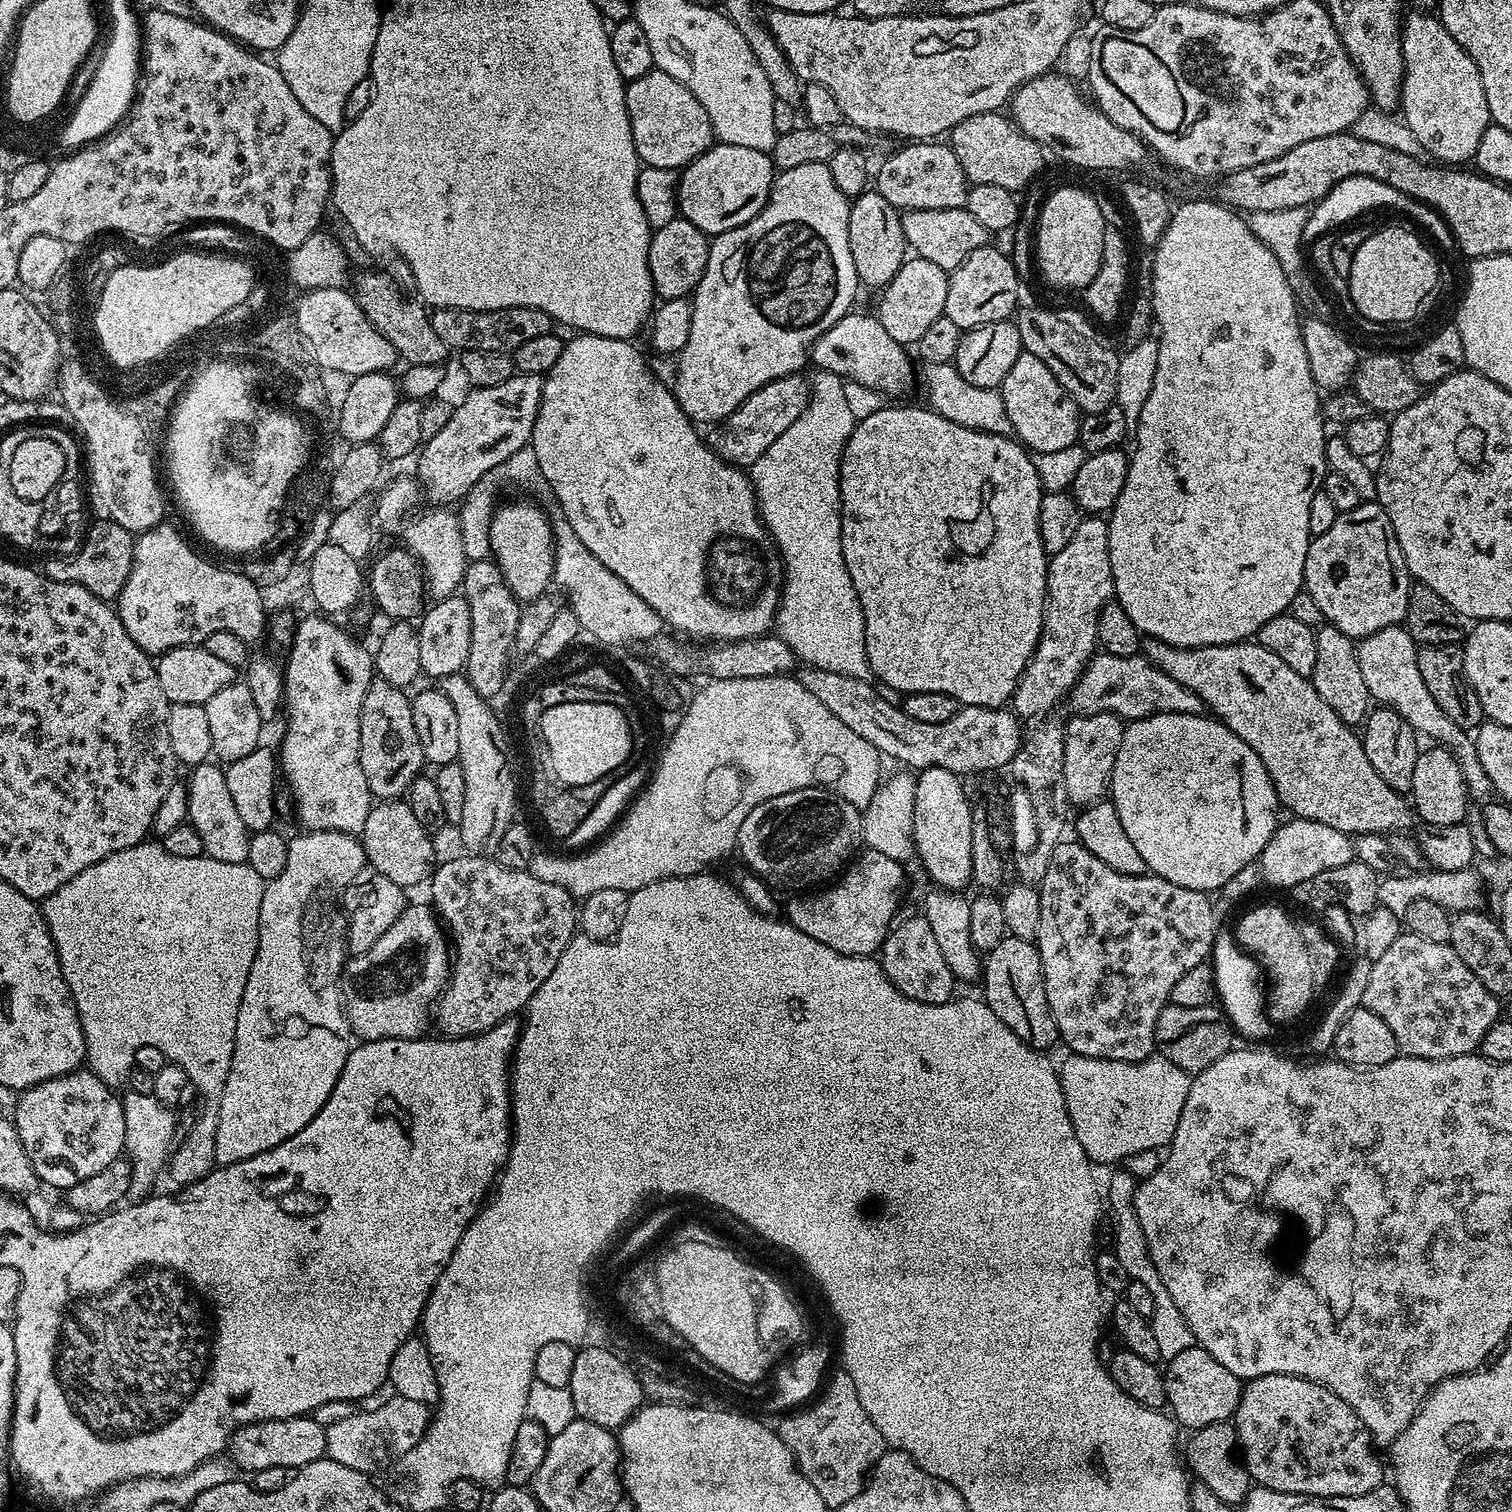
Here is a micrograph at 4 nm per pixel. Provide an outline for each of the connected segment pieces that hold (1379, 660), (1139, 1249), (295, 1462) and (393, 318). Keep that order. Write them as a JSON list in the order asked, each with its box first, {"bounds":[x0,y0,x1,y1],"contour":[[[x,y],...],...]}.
[{"bounds":[1356,626,1493,801],"contour":[[[1397,626],[1378,630],[1374,634],[1363,637],[1356,644],[1356,656],[1360,659],[1358,666],[1362,670],[1362,678],[1366,681],[1369,697],[1377,705],[1393,708],[1407,724],[1421,737],[1429,736],[1429,741],[1439,742],[1455,756],[1462,776],[1468,787],[1469,797],[1473,801],[1484,800],[1493,795],[1490,776],[1478,758],[1473,737],[1469,729],[1454,726],[1447,714],[1442,714],[1442,706],[1434,702],[1434,694],[1426,690],[1426,682],[1422,682],[1422,674],[1418,671],[1418,645],[1410,638],[1407,627]]]},{"bounds":[1106,1171,1195,1361],"contour":[[[1116,1171],[1108,1182],[1108,1192],[1106,1188],[1106,1200],[1114,1212],[1114,1245],[1112,1251],[1125,1267],[1129,1279],[1143,1282],[1146,1290],[1154,1297],[1154,1314],[1149,1316],[1149,1324],[1154,1331],[1154,1339],[1157,1340],[1158,1352],[1163,1361],[1172,1360],[1186,1349],[1195,1345],[1193,1332],[1188,1329],[1185,1319],[1182,1318],[1181,1311],[1170,1297],[1170,1292],[1166,1289],[1164,1277],[1154,1266],[1153,1260],[1149,1256],[1145,1232],[1142,1230],[1141,1223],[1138,1222],[1132,1200],[1135,1196],[1137,1179],[1124,1171]]]},{"bounds":[230,1415,327,1474],"contour":[[[311,1415],[295,1416],[285,1420],[259,1420],[244,1424],[232,1434],[230,1441],[231,1459],[236,1467],[251,1474],[266,1470],[266,1466],[282,1466],[299,1470],[310,1462],[325,1459],[327,1450],[327,1430],[319,1425]]]},{"bounds":[354,272,450,365],"contour":[[[380,272],[362,273],[356,280],[356,288],[354,287],[356,301],[362,306],[366,318],[370,318],[370,322],[387,338],[390,346],[394,346],[397,357],[401,361],[405,360],[405,365],[443,365],[444,359],[450,356],[450,349],[444,345],[442,338],[438,338],[429,309],[415,299],[407,300],[399,291],[403,292],[394,283],[393,277],[383,276]]]}]

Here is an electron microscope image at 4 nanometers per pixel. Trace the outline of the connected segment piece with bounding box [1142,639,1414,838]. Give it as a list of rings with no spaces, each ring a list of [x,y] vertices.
[[[1149,639],[1147,643],[1148,645],[1142,648],[1142,652],[1143,655],[1147,656],[1148,661],[1154,666],[1158,666],[1158,670],[1170,674],[1170,678],[1174,678],[1174,682],[1182,682],[1182,686],[1186,686],[1186,690],[1194,690],[1194,694],[1198,694],[1198,698],[1202,698],[1205,709],[1215,719],[1223,722],[1234,734],[1238,734],[1238,738],[1242,738],[1242,742],[1246,742],[1246,746],[1250,746],[1250,750],[1254,750],[1254,754],[1258,754],[1258,758],[1262,758],[1262,766],[1266,766],[1266,770],[1274,782],[1276,797],[1280,799],[1281,805],[1285,809],[1289,808],[1292,811],[1289,813],[1293,817],[1322,822],[1322,826],[1342,830],[1353,838],[1371,832],[1396,834],[1401,830],[1408,830],[1408,827],[1411,826],[1412,820],[1414,821],[1414,809],[1411,803],[1401,793],[1386,786],[1386,782],[1382,782],[1378,770],[1374,770],[1374,766],[1370,766],[1370,758],[1366,758],[1363,739],[1357,733],[1355,736],[1352,733],[1355,731],[1349,725],[1344,724],[1342,718],[1338,718],[1338,714],[1334,714],[1334,710],[1330,710],[1330,706],[1326,706],[1326,702],[1322,702],[1318,690],[1314,690],[1311,679],[1290,670],[1290,666],[1286,662],[1282,662],[1282,658],[1278,658],[1278,654],[1266,650],[1259,642],[1241,642],[1239,644],[1223,644],[1222,646],[1206,646],[1205,648],[1175,648],[1154,639]]]

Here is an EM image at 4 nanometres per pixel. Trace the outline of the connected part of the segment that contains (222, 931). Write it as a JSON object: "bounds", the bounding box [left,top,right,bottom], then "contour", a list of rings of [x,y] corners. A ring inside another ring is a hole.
{"bounds":[42,842,265,1186],"contour":[[[145,842],[135,844],[121,852],[102,858],[102,862],[94,862],[86,870],[82,870],[66,886],[58,886],[54,894],[50,894],[42,902],[44,921],[48,927],[50,938],[56,947],[58,962],[62,966],[62,974],[66,978],[66,986],[72,995],[76,1013],[84,1035],[84,1055],[87,1067],[102,1082],[109,1086],[123,1085],[134,1067],[134,1054],[142,1046],[155,1046],[162,1050],[165,1061],[182,1066],[186,1070],[189,1085],[204,1095],[205,1104],[199,1105],[199,1116],[194,1128],[187,1134],[184,1144],[174,1148],[166,1160],[166,1172],[172,1175],[176,1186],[187,1186],[206,1178],[217,1167],[216,1135],[218,1134],[218,1106],[222,1098],[222,1090],[226,1086],[226,1078],[230,1074],[230,1062],[234,1058],[234,1038],[238,1030],[238,1006],[242,1006],[242,990],[246,990],[246,978],[250,978],[250,966],[254,966],[254,954],[258,950],[258,934],[260,933],[260,907],[265,881],[247,864],[234,862],[218,862],[214,858],[201,855],[194,858],[179,857],[164,849],[163,843]]]}

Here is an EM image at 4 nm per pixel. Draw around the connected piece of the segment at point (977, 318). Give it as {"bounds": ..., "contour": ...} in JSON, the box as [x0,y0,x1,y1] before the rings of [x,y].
{"bounds":[944,247,1022,330],"contour":[[[992,247],[974,250],[974,254],[967,256],[948,277],[944,316],[950,318],[950,322],[957,324],[961,330],[1009,319],[1021,303],[1022,277],[1016,272],[1011,255],[1005,249],[1003,252],[1000,248]]]}

